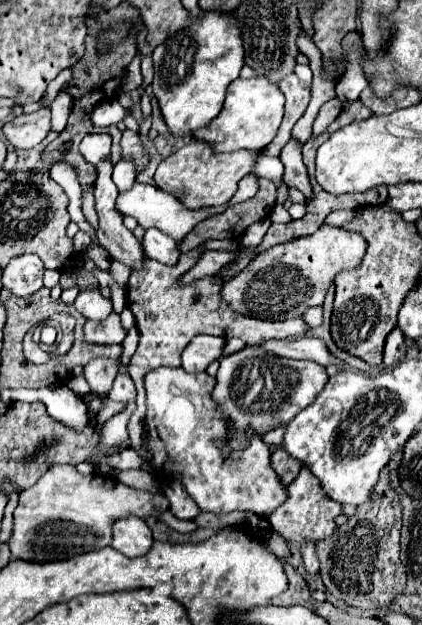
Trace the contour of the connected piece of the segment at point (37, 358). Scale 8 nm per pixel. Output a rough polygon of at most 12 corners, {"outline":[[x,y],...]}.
{"outline":[[34,328],[23,339],[23,352],[35,364],[46,362],[50,355],[31,337]]}

